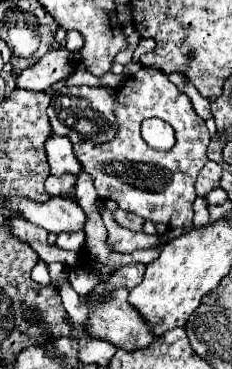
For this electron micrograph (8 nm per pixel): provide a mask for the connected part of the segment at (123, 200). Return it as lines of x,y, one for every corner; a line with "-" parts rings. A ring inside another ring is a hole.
142,68
126,78
124,86
116,88
114,100
116,112
116,136
104,144
74,144
74,154
82,162
82,168
92,176
94,186
102,198
116,200
122,210
166,224
168,228
192,226
192,204
196,200
194,182
200,168
206,164
206,144
210,140
206,122
194,112
192,102
184,96
166,74
-
146,118
160,118
174,130
176,144
168,152
150,148
140,136
140,124

